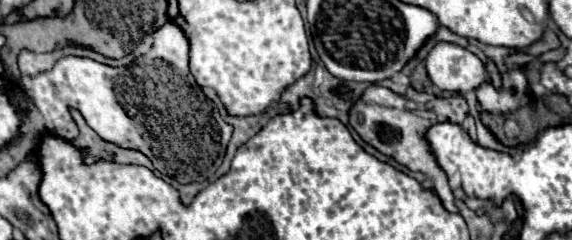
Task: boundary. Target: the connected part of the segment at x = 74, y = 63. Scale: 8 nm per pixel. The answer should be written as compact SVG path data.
M164 23L162 27L154 29L152 39L152 49L146 55L134 59L130 67L100 65L86 57L62 57L50 71L38 73L34 77L20 75L20 87L34 101L46 121L46 130L51 133L74 141L79 132L70 109L78 109L82 111L86 123L102 139L126 149L142 151L162 175L168 175L178 183L206 181L224 159L232 127L224 123L216 105L208 101L208 97L198 89L196 81L192 79L192 73L188 71L188 41L184 39L184 31L174 23Z

